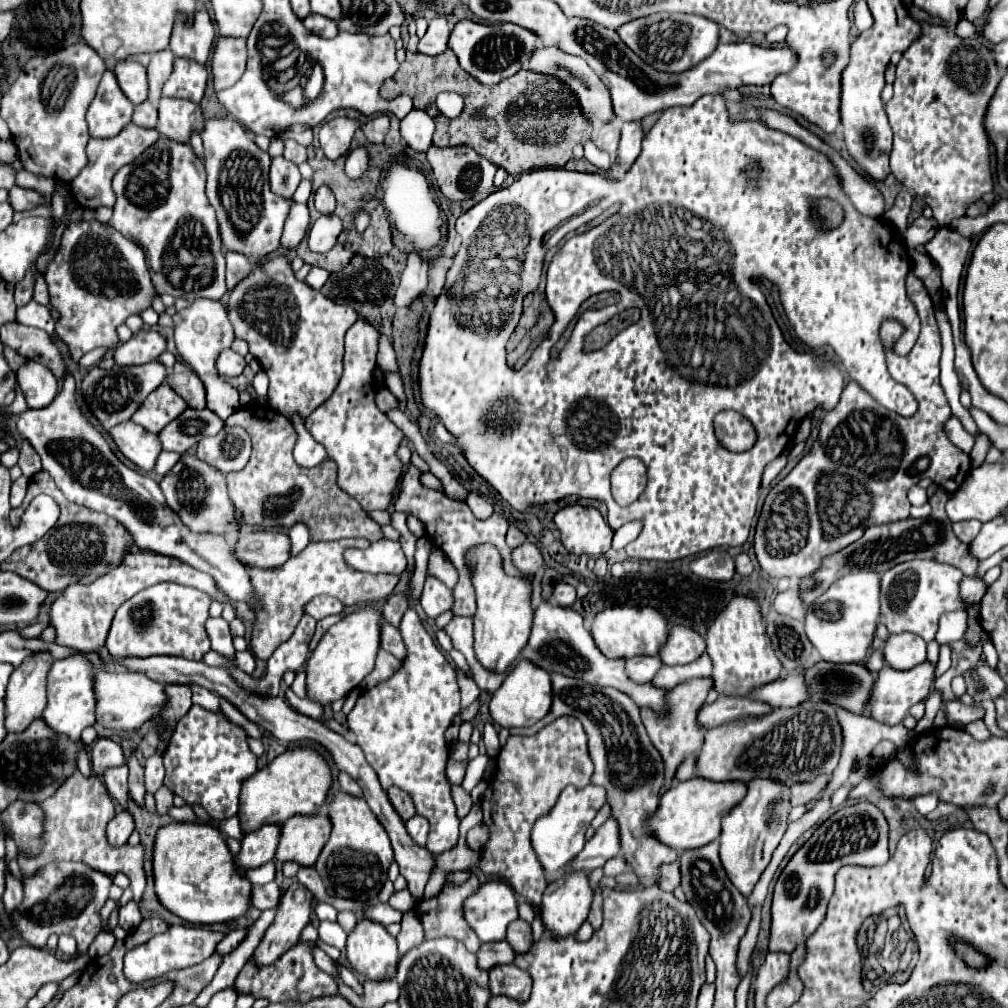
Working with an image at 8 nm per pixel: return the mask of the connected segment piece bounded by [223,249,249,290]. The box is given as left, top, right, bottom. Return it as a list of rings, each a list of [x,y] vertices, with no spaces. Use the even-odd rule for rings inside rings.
[[[223,249],[226,259],[226,284],[231,288],[235,288],[235,284],[245,276],[245,268],[249,272],[249,262],[245,266],[245,256],[236,252],[227,252]]]

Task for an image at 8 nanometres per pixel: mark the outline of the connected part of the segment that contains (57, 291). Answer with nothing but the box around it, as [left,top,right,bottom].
[45,220,159,362]

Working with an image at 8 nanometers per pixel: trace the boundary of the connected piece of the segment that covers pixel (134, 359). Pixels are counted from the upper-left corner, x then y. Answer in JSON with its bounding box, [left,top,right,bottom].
[113,330,165,366]

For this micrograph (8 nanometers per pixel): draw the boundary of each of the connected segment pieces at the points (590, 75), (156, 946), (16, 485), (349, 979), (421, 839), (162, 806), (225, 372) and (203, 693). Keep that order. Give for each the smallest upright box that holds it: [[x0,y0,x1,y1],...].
[[529,46,613,124],[123,924,225,984],[11,476,29,508],[335,961,364,996],[405,814,429,846],[155,786,173,814],[217,348,247,380],[191,684,221,714]]

